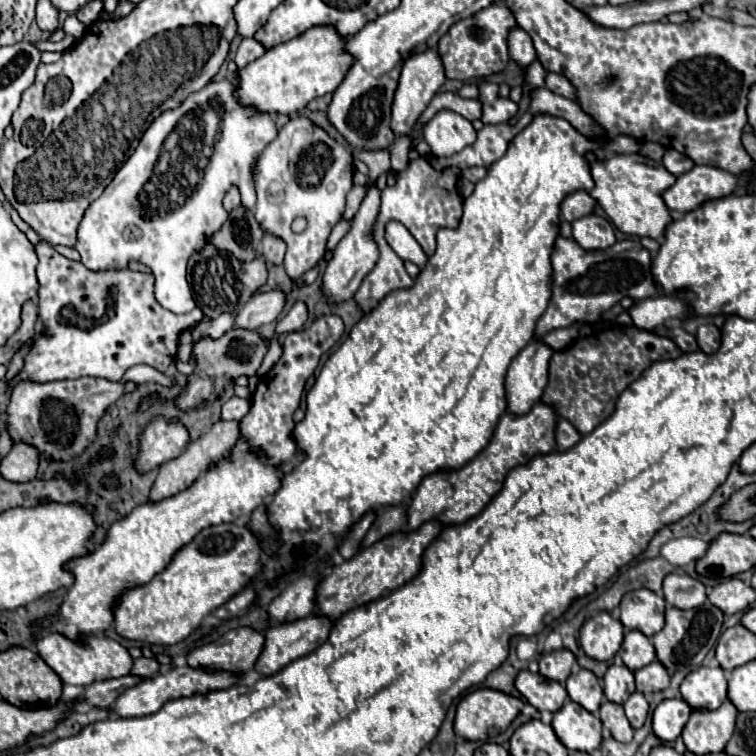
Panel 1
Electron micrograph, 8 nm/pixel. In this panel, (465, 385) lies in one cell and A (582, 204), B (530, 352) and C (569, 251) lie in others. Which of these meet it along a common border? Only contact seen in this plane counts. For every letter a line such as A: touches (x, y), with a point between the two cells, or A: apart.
A: touches (566, 196)
B: touches (507, 370)
C: touches (549, 285)

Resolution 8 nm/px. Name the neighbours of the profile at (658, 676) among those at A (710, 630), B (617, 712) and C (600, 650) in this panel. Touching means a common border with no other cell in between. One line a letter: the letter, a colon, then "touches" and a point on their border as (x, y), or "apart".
A: touches (663, 666)
B: apart
C: apart

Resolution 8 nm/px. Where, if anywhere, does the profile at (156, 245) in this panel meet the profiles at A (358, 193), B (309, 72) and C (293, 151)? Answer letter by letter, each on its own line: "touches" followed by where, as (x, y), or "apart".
A: apart
B: touches (246, 106)
C: touches (253, 164)

